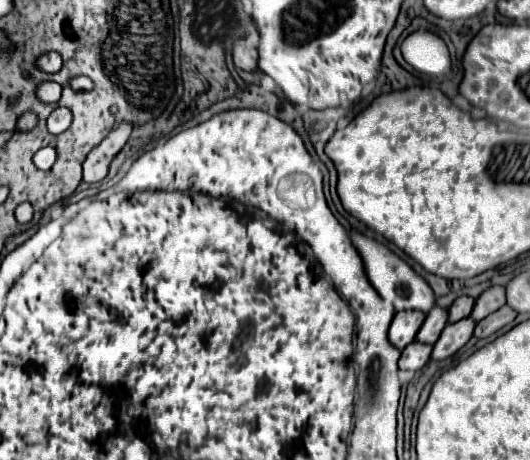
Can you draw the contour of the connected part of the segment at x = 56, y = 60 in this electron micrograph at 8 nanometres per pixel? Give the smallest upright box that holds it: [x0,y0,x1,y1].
[35,52,62,73]

